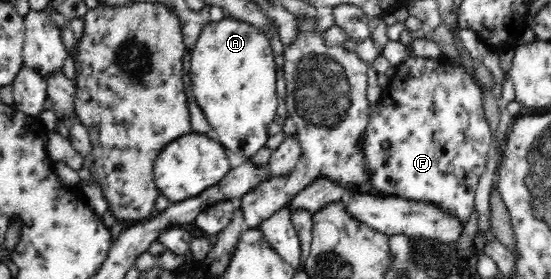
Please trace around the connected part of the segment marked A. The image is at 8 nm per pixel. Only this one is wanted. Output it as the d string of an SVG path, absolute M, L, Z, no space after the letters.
M229 17L205 25L191 54L192 92L212 126L210 138L236 155L251 158L266 147L269 126L279 106L277 64L268 36L253 25Z

